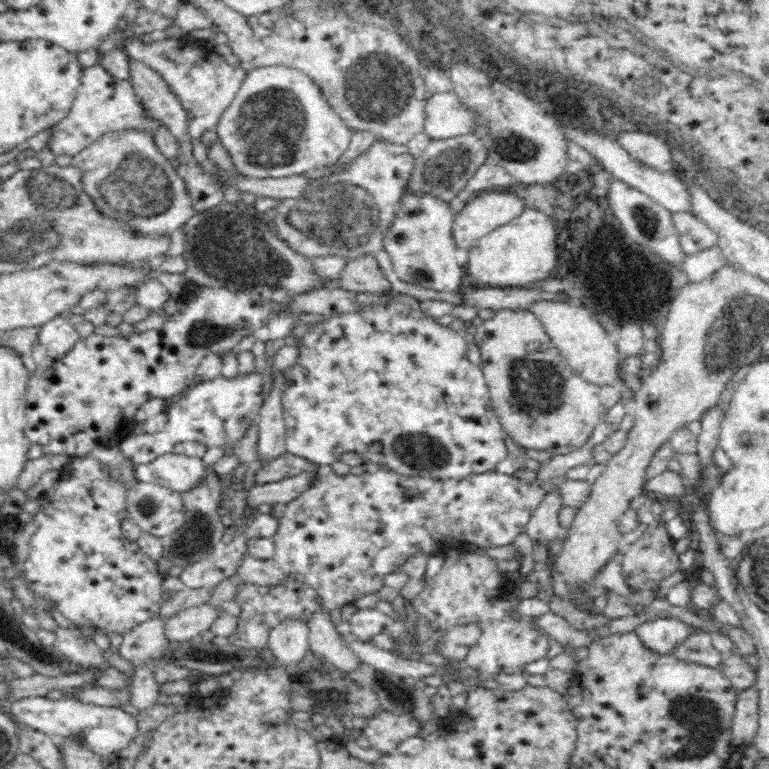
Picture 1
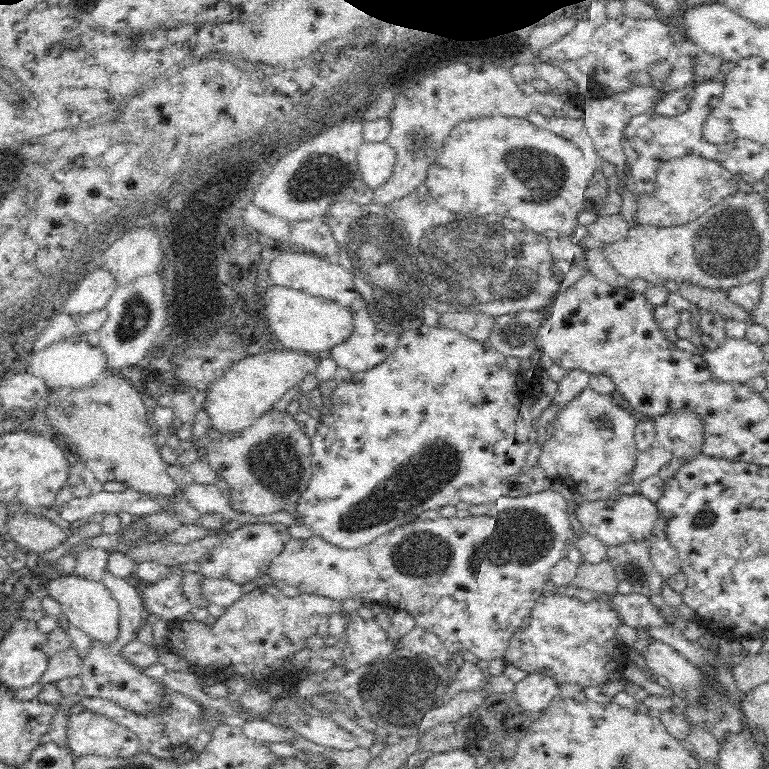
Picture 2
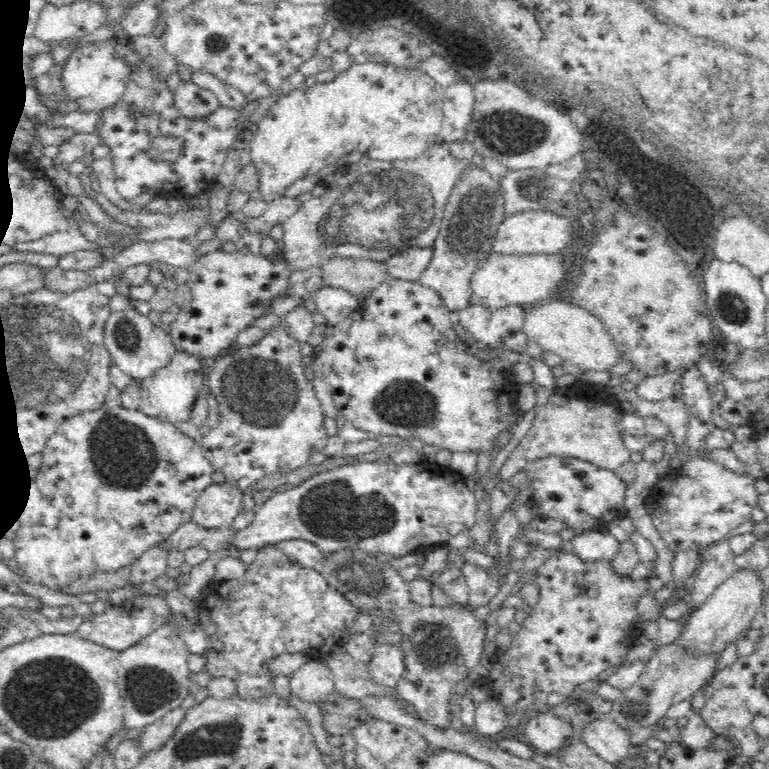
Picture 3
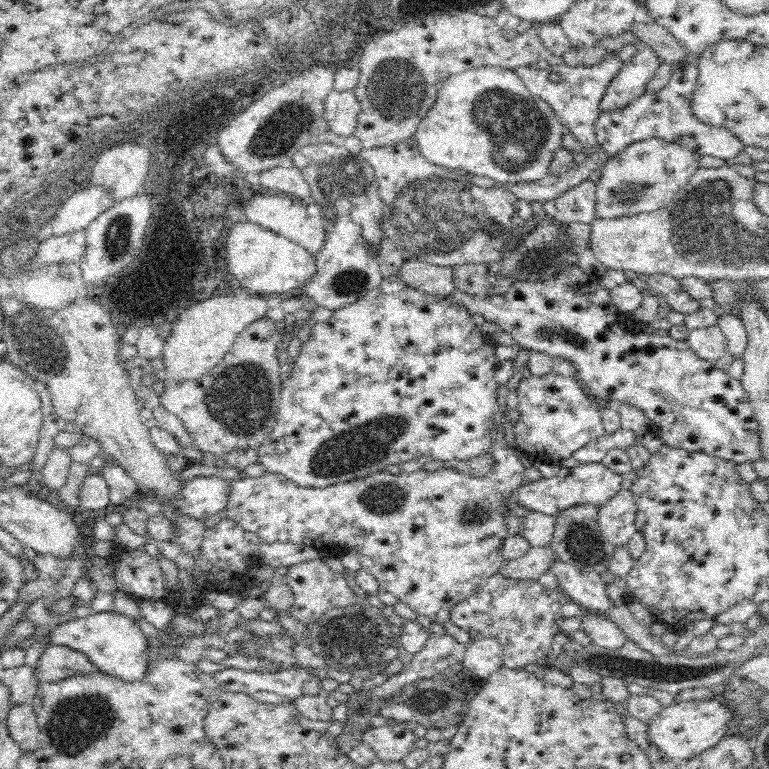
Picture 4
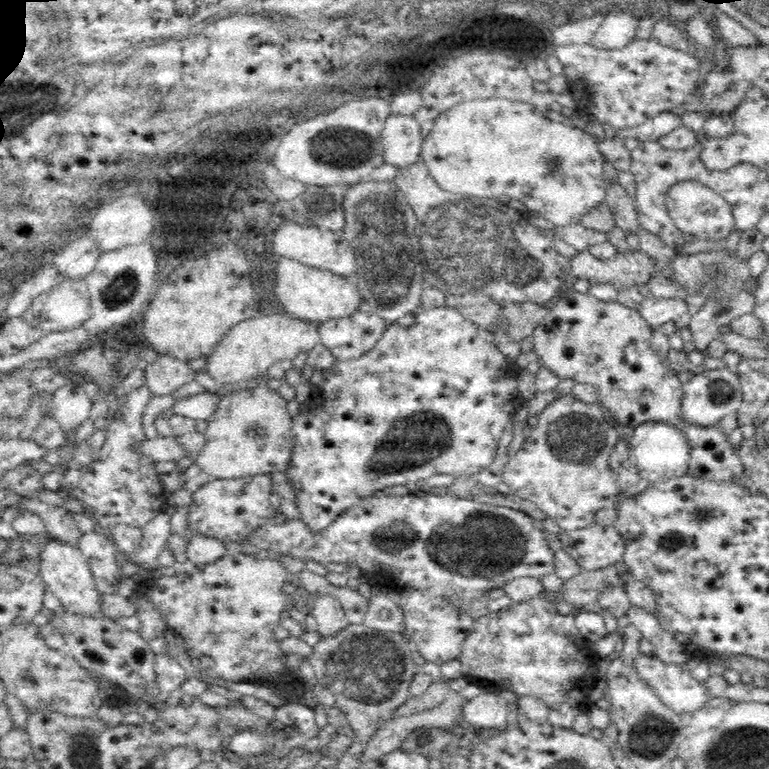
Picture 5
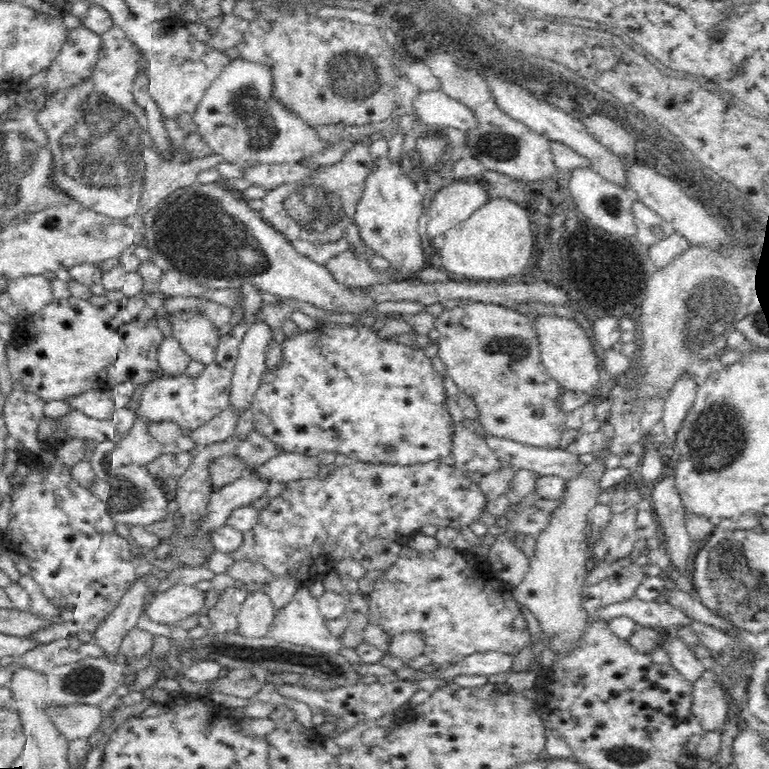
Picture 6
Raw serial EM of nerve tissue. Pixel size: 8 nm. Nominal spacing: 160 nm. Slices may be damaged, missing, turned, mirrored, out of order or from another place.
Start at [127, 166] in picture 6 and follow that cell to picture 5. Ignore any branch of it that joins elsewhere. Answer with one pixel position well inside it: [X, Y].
[700, 213]

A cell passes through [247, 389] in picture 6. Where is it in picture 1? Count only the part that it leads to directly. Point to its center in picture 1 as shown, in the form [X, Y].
[270, 423]

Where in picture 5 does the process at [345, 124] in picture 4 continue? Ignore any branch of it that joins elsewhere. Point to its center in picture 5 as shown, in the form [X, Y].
[402, 141]

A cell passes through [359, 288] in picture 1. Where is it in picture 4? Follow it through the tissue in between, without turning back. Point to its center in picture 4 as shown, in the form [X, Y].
[438, 280]

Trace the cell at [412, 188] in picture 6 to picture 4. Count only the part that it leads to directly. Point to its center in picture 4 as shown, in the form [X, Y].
[345, 271]

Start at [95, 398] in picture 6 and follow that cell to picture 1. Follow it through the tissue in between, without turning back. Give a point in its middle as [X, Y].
[217, 412]

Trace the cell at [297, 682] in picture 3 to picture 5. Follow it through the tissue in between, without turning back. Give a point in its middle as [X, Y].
[489, 710]

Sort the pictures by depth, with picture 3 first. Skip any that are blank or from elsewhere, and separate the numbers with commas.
3, 5, 2, 4, 1, 6

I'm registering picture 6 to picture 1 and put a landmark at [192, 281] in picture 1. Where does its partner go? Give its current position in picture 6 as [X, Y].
[157, 271]

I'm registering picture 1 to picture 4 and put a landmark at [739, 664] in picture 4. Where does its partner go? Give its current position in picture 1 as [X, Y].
[29, 664]

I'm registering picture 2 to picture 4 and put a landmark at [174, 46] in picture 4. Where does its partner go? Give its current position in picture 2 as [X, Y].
[187, 105]

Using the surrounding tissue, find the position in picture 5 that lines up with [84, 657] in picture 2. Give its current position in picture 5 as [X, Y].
[43, 599]

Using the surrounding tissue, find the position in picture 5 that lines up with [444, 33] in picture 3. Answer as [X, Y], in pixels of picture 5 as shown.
[437, 63]

